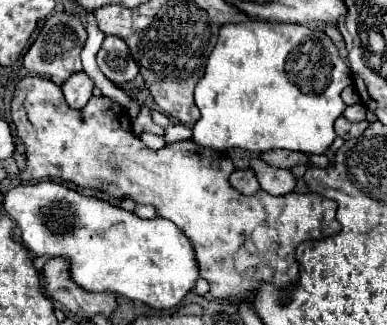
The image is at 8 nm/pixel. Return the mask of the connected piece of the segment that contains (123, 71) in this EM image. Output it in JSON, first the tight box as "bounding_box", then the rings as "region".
{"bounding_box":[98,35,138,85],"region":[[[106,35],[98,51],[98,67],[116,85],[132,81],[138,75],[138,65],[132,59],[128,45],[114,35]]]}

